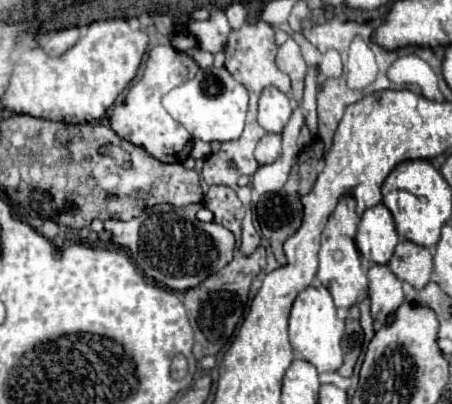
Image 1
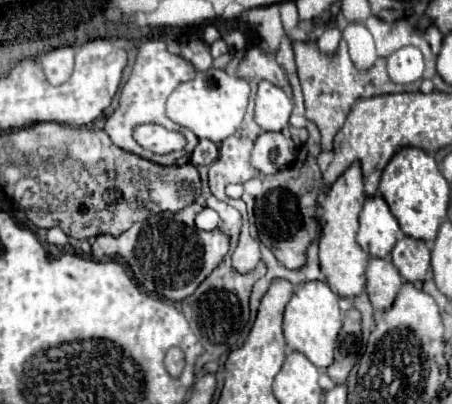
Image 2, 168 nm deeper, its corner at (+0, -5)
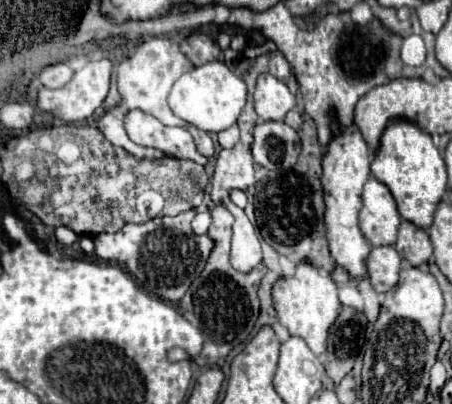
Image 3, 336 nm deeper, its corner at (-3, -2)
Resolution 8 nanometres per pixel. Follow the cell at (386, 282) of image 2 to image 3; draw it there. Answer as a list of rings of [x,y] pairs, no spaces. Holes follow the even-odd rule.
[[[377,246],[367,258],[367,272],[377,292],[391,290],[399,280],[401,256],[393,246]]]

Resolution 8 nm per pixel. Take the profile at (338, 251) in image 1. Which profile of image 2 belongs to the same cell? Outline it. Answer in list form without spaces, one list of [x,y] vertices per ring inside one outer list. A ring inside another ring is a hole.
[[[354,163],[340,179],[328,189],[324,201],[322,201],[322,217],[320,217],[320,271],[324,273],[328,287],[344,299],[354,299],[364,291],[366,279],[364,271],[370,261],[368,255],[358,247],[356,243],[356,231],[358,231],[358,215],[366,201],[364,189],[362,189],[362,173],[358,163]]]

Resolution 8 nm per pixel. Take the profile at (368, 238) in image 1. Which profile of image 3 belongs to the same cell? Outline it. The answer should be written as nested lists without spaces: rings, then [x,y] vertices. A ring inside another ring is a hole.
[[[369,178],[363,186],[361,200],[363,208],[359,212],[359,224],[363,236],[373,246],[391,246],[395,242],[401,216],[389,188],[379,180]]]

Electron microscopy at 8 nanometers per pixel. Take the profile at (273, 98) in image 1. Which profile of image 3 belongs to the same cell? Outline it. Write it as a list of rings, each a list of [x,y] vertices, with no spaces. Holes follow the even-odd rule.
[[[261,74],[255,88],[255,112],[261,120],[283,120],[285,114],[295,108],[295,96],[285,82],[271,74]]]

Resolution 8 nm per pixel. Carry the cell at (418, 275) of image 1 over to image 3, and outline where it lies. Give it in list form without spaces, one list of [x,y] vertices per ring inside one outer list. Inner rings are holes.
[[[403,220],[399,226],[395,250],[411,266],[423,266],[425,262],[431,260],[431,254],[433,254],[433,246],[431,246],[427,230],[419,228],[407,220]]]

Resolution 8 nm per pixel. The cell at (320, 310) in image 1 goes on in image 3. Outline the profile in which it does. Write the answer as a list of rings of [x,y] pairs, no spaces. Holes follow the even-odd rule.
[[[299,262],[295,274],[289,278],[279,278],[273,284],[273,308],[277,312],[279,322],[289,330],[291,336],[299,336],[307,342],[307,346],[315,354],[323,354],[327,346],[327,332],[329,326],[335,322],[341,302],[337,298],[337,284],[331,278],[331,272],[323,268],[315,268],[309,262]]]

